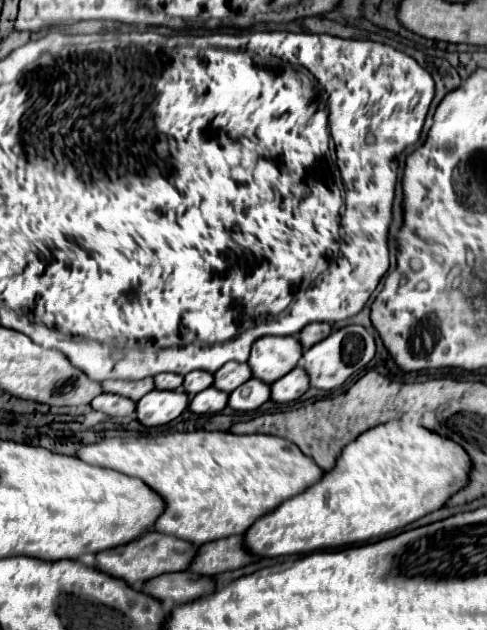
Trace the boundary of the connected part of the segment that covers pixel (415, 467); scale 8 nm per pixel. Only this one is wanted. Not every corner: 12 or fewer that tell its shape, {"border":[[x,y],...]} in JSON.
{"border":[[396,419],[260,517],[280,557],[384,537],[468,485],[470,455]]}

